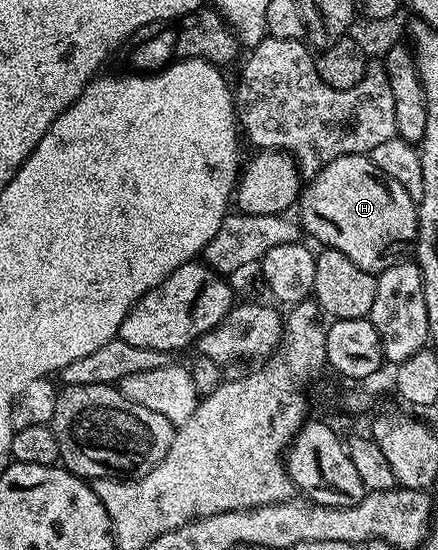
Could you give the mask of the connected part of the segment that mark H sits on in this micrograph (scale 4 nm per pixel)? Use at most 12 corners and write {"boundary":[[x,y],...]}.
{"boundary":[[367,155],[303,185],[298,223],[373,274],[413,251],[417,201]]}

